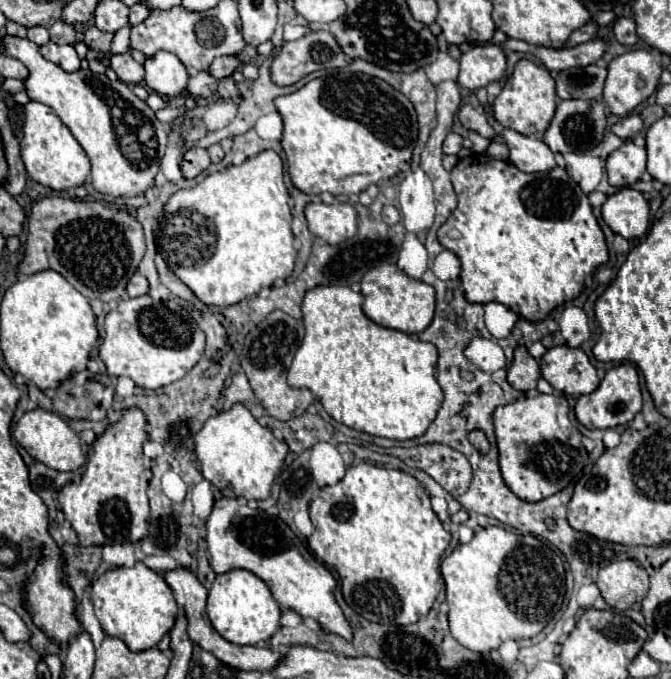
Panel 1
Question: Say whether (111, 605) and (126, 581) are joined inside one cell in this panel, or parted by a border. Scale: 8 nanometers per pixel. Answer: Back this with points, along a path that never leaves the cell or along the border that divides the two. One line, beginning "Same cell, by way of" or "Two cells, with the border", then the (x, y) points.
Same cell, by way of (121, 592)

